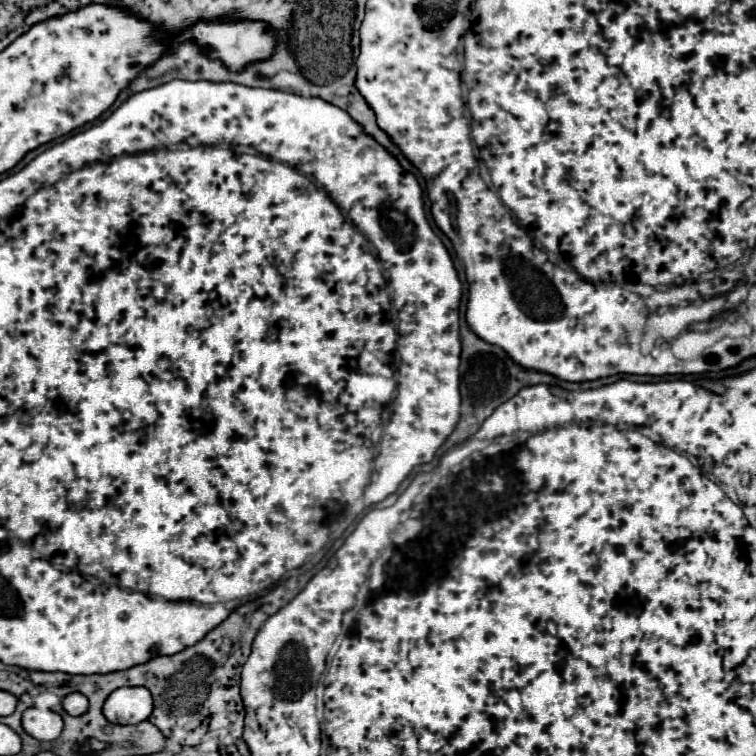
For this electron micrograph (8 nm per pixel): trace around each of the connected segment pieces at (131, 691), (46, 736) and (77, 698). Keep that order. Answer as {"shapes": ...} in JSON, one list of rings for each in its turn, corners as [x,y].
{"shapes":[[[[121,687],[113,691],[103,707],[103,715],[117,725],[137,725],[153,713],[153,697],[147,687]]],[[[31,707],[23,713],[23,729],[39,741],[53,741],[63,731],[63,719],[55,711]]],[[[71,693],[71,695],[67,695],[67,697],[63,699],[63,709],[65,709],[69,715],[73,715],[73,717],[83,715],[83,713],[87,711],[87,707],[89,707],[89,701],[87,701],[87,697],[81,695],[81,693]]]]}

